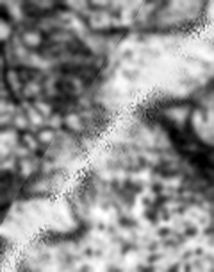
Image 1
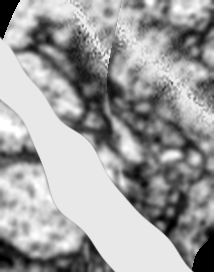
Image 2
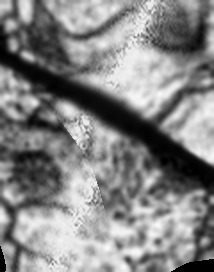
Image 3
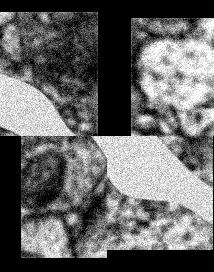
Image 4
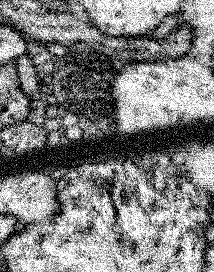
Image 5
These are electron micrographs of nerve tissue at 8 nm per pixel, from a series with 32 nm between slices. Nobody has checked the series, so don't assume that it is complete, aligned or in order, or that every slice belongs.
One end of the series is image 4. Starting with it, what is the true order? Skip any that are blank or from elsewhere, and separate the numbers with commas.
4, 5, 1, 2, 3

